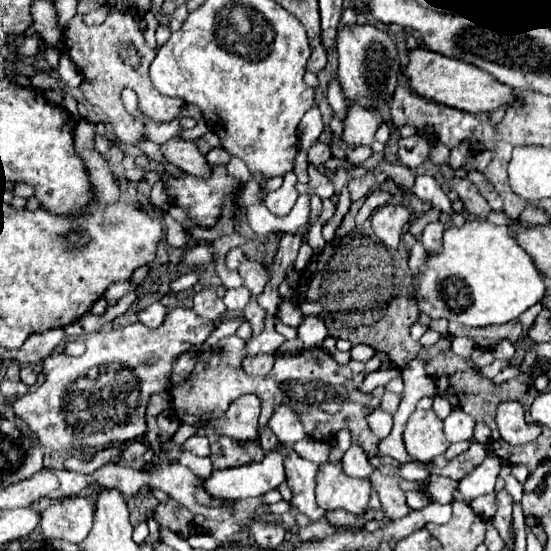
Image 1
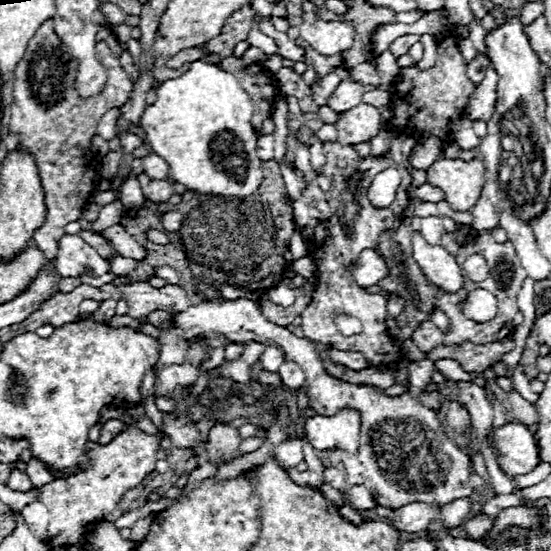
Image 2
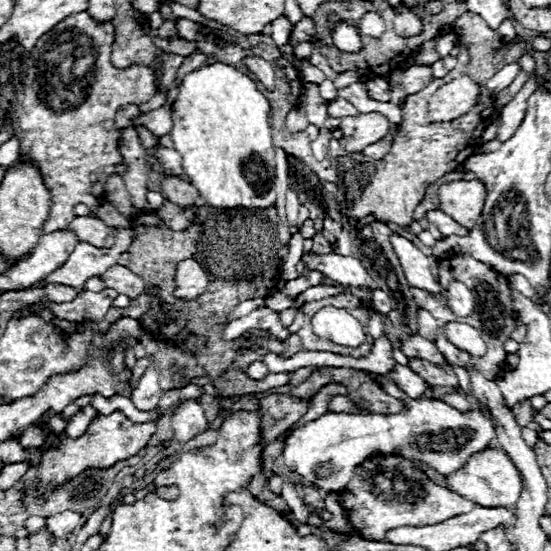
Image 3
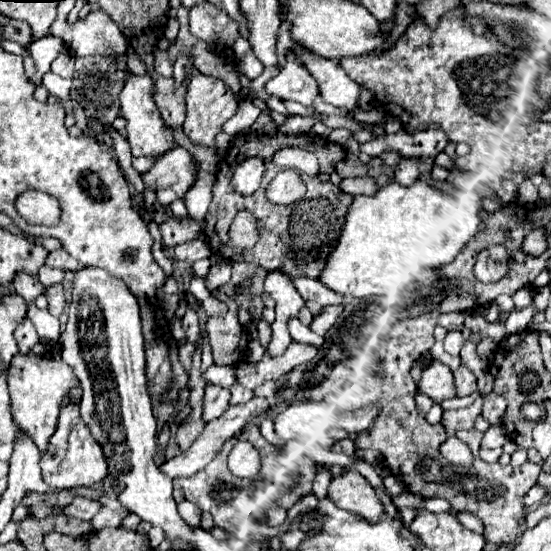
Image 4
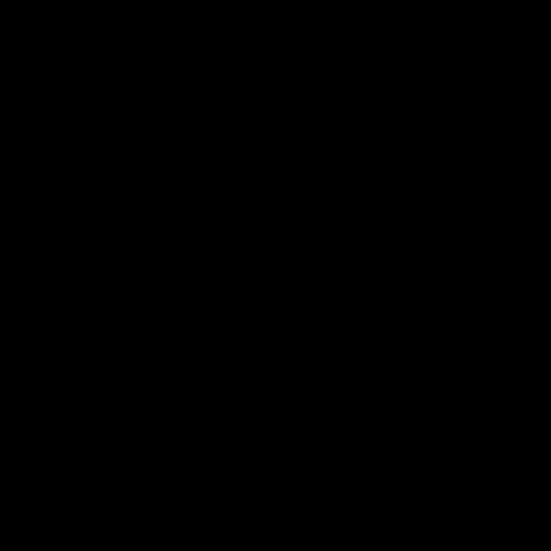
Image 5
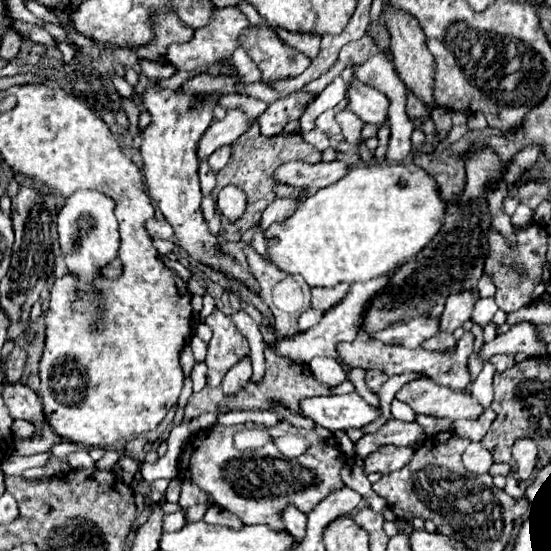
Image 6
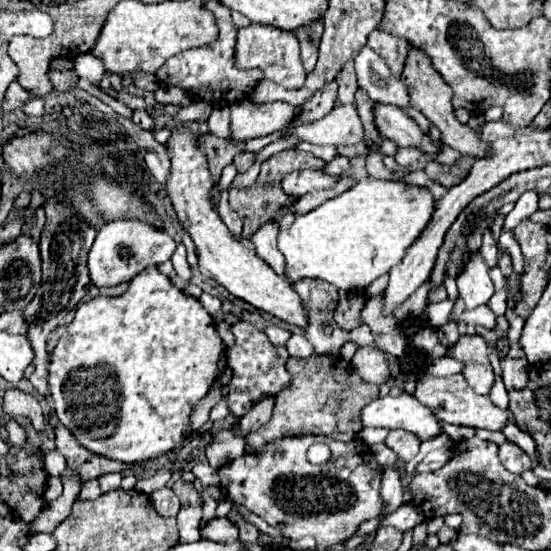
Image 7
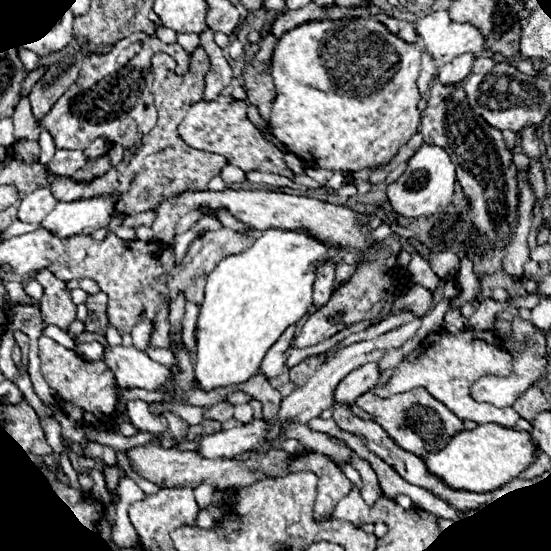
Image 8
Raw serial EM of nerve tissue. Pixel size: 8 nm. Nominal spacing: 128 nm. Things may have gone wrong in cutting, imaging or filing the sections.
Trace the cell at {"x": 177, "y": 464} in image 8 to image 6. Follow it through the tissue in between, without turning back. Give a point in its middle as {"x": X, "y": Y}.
{"x": 412, "y": 57}

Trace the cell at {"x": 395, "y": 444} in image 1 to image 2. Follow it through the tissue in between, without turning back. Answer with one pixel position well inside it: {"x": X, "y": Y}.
{"x": 365, "y": 72}

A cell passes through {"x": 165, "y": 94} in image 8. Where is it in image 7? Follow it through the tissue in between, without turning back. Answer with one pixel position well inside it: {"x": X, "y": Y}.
{"x": 327, "y": 397}

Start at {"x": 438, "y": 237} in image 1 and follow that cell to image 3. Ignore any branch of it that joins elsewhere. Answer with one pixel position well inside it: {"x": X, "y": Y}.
{"x": 170, "y": 159}

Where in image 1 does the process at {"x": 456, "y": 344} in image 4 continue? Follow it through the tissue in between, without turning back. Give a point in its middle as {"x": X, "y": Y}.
{"x": 459, "y": 426}

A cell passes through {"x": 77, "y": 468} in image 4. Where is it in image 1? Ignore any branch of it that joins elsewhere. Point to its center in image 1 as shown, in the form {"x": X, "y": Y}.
{"x": 69, "y": 519}

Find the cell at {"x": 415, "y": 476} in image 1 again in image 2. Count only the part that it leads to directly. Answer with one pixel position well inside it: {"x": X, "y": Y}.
{"x": 427, "y": 148}

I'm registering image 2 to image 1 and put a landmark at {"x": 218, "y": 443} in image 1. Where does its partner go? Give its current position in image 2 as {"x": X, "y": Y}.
{"x": 422, "y": 329}

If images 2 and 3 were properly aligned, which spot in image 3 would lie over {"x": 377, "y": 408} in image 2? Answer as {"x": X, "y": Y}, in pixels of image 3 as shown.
{"x": 366, "y": 429}

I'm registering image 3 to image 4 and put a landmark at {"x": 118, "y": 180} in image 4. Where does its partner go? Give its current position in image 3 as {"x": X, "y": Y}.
{"x": 181, "y": 446}

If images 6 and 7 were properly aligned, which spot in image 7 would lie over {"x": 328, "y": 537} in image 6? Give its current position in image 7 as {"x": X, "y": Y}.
{"x": 349, "y": 550}

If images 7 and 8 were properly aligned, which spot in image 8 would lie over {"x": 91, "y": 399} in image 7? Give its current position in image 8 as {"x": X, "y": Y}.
{"x": 369, "y": 48}

